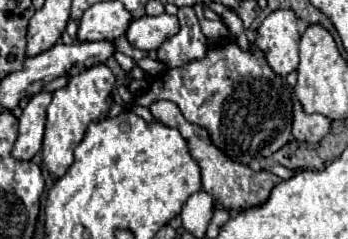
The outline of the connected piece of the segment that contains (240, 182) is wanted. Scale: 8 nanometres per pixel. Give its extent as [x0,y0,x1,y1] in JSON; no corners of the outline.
[149,101,279,211]

